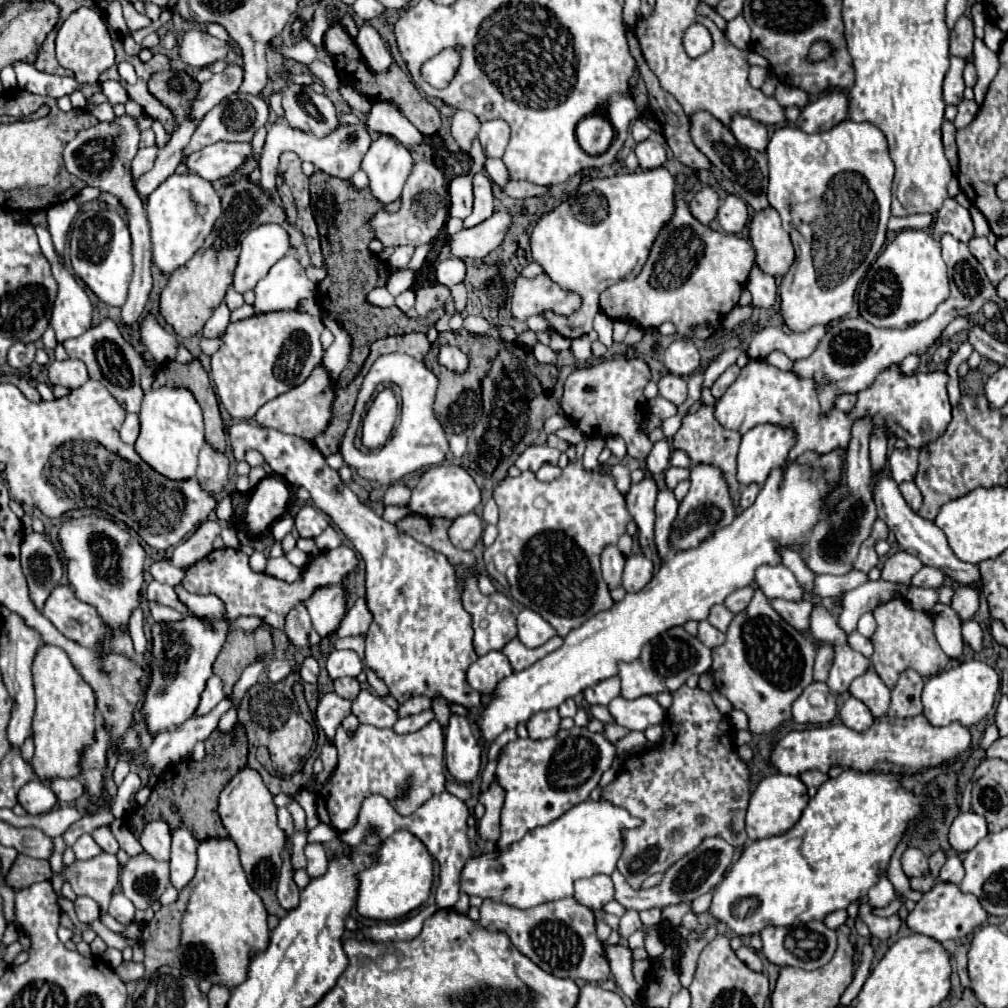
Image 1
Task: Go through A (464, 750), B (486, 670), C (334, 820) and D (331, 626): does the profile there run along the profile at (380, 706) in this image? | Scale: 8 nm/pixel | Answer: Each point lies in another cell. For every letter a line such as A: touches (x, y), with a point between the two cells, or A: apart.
A: apart
B: apart
C: touches (376, 725)
D: apart

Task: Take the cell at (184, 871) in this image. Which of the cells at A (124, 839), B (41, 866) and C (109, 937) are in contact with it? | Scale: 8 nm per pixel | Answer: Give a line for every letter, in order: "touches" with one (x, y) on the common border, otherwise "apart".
A: apart
B: apart
C: apart

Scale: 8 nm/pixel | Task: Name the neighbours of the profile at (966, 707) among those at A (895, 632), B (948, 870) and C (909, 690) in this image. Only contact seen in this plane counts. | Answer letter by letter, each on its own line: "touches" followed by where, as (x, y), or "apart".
A: touches (940, 671)
B: apart
C: touches (921, 698)

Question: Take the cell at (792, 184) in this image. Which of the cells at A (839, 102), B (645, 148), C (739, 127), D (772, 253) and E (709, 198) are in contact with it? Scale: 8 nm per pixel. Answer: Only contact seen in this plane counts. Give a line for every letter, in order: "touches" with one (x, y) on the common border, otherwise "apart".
A: touches (820, 131)
B: apart
C: touches (766, 145)
D: touches (782, 223)
E: apart

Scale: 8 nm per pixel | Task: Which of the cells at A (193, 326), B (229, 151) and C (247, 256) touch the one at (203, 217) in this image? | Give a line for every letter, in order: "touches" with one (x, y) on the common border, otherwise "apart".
A: touches (205, 238)
B: touches (200, 176)
C: apart

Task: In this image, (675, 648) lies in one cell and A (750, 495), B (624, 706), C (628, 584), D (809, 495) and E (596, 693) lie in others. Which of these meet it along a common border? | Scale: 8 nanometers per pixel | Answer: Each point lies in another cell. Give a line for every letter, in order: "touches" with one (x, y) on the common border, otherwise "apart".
A: apart
B: touches (636, 697)
C: apart
D: touches (644, 645)
E: touches (620, 684)

